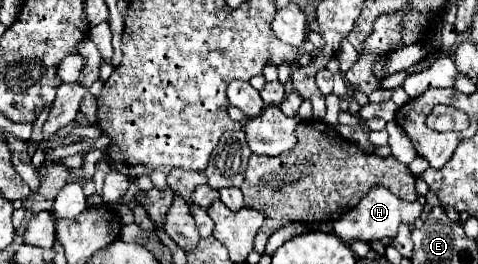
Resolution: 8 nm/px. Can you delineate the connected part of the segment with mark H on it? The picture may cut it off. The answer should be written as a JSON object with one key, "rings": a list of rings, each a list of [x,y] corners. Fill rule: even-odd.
{"rings":[[[373,187],[361,201],[357,207],[353,207],[351,211],[347,211],[343,217],[339,217],[333,223],[333,231],[337,237],[341,237],[345,243],[353,241],[353,239],[363,239],[363,241],[373,241],[373,239],[383,239],[383,237],[395,237],[397,235],[397,227],[401,221],[413,223],[419,219],[423,207],[413,201],[403,201],[399,197],[395,197],[391,191],[387,191],[385,187]]]}

